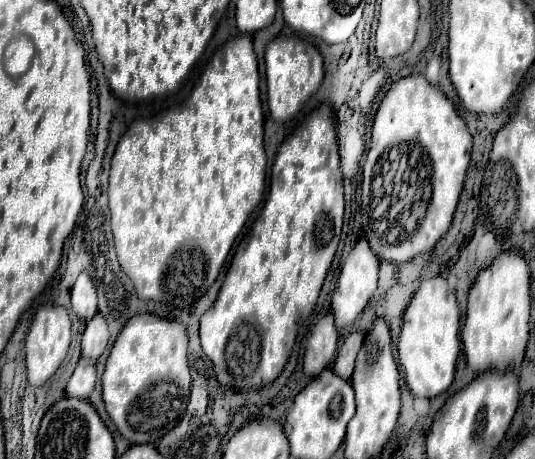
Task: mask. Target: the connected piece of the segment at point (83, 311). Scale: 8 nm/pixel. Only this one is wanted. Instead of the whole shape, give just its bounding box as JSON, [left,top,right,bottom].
[72,271,96,319]

